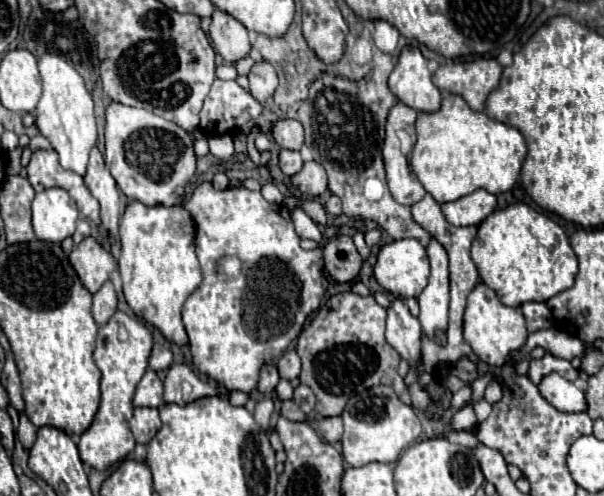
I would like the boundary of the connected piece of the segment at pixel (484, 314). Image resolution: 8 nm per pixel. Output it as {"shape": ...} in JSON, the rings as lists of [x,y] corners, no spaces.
{"shape":[[[484,282],[476,284],[472,292],[468,294],[464,318],[462,318],[462,328],[464,328],[464,340],[470,344],[472,352],[486,364],[490,366],[502,366],[506,362],[506,354],[510,350],[516,350],[526,342],[526,320],[522,316],[520,308],[510,308],[500,302],[496,292],[486,286]]]}

